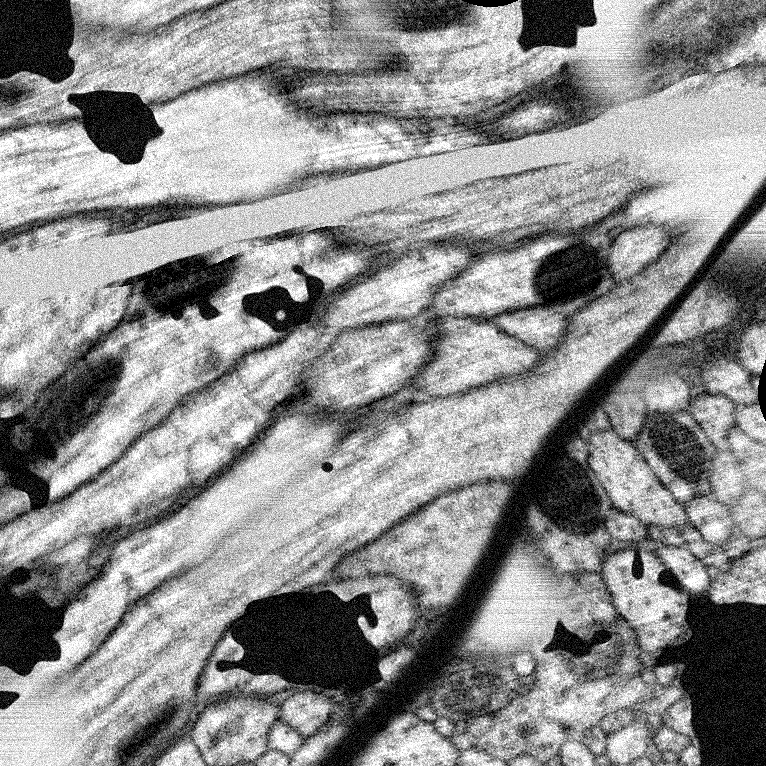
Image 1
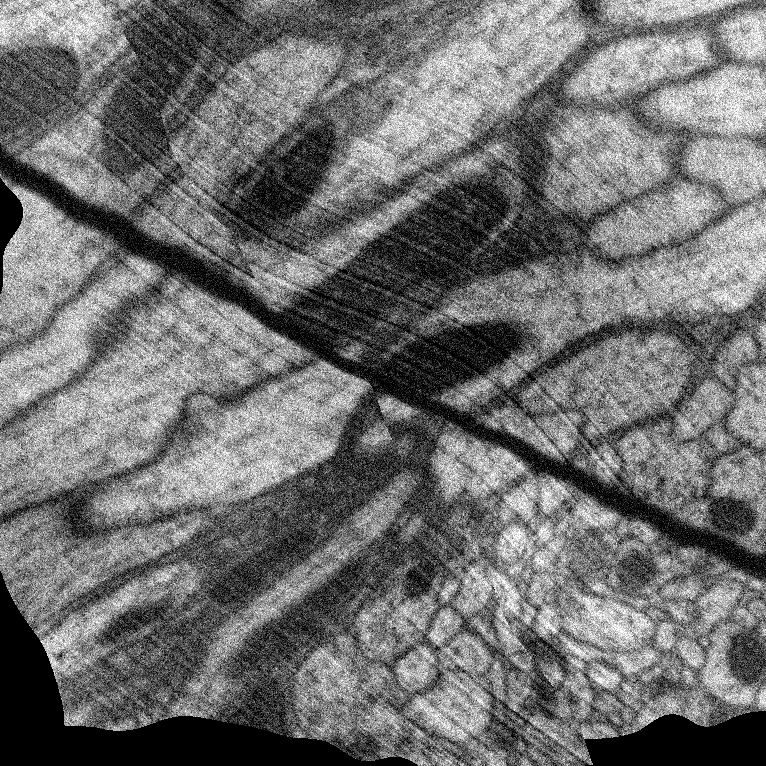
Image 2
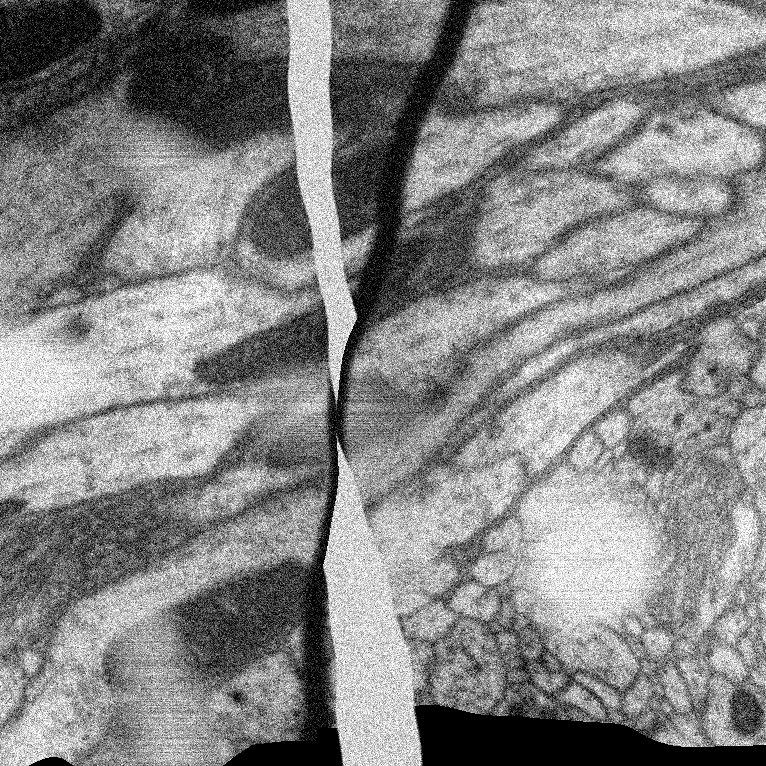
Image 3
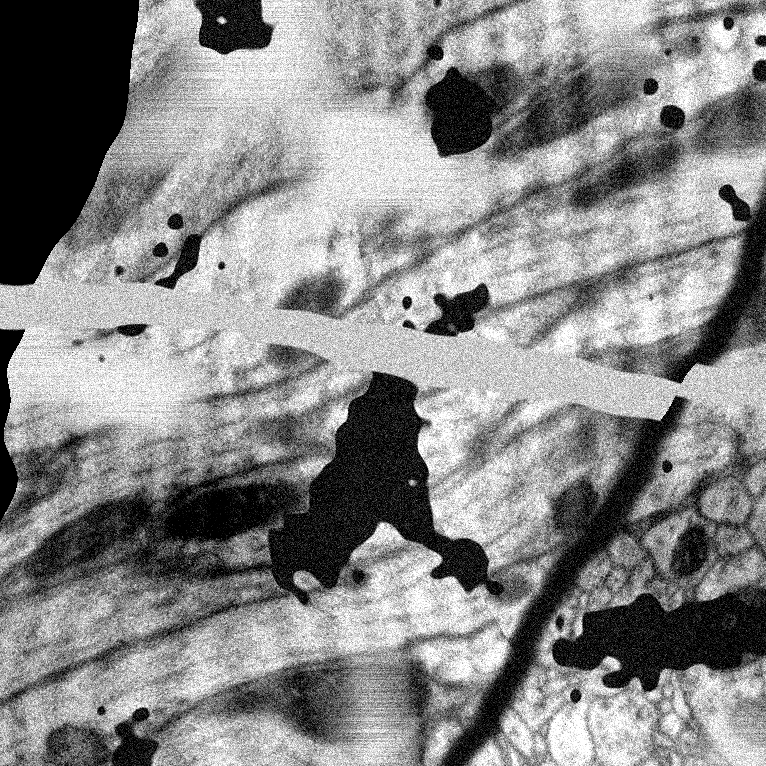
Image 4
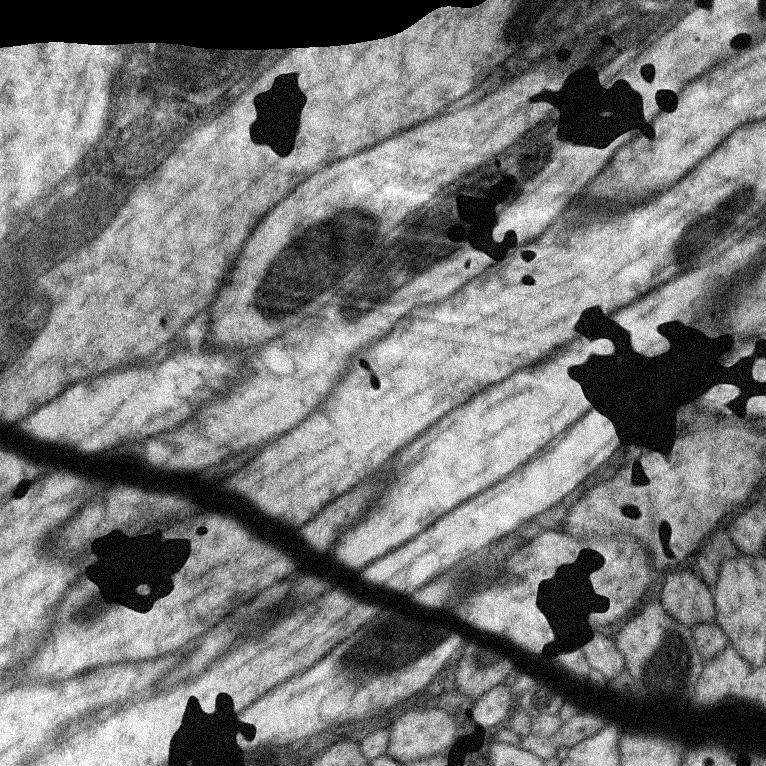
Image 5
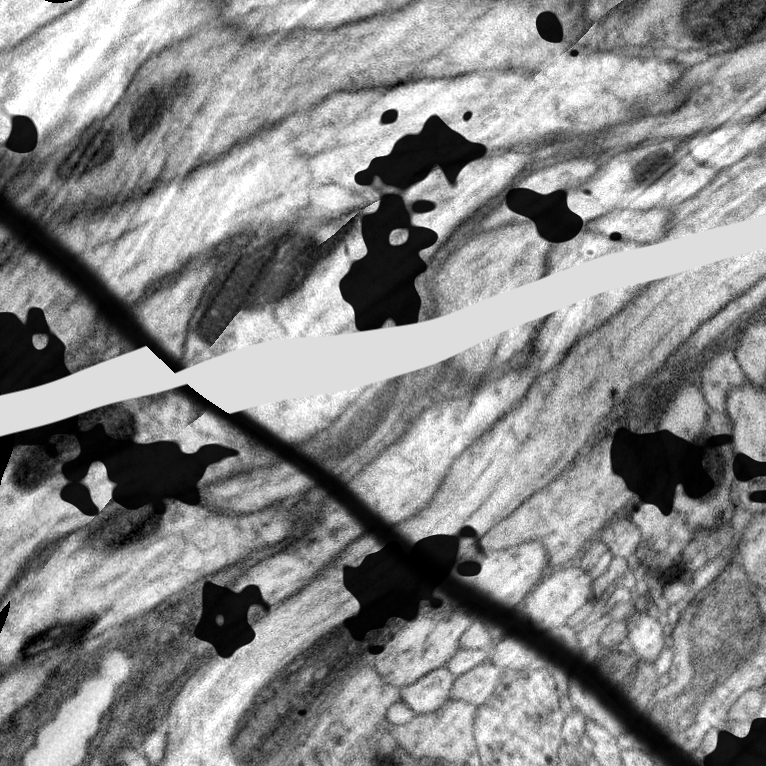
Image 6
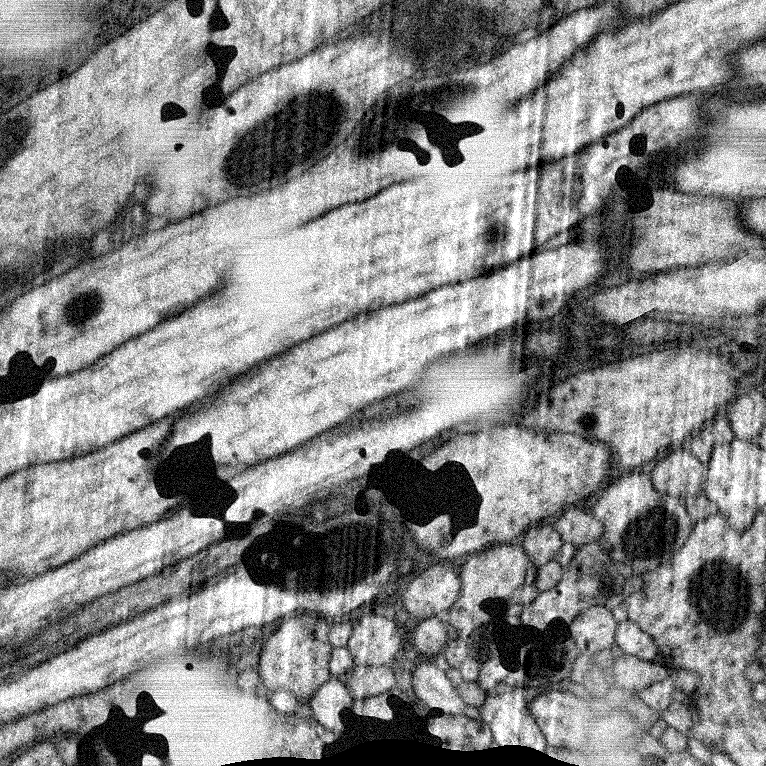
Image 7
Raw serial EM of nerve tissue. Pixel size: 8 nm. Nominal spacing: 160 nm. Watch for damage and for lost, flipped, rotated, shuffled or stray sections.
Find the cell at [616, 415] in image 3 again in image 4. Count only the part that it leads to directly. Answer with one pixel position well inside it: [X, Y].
[624, 549]

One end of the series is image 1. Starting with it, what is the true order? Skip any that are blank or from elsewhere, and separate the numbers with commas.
1, 6, 3, 2, 7, 5, 4

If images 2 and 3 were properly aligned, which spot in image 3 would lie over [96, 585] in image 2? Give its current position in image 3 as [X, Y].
[1, 554]

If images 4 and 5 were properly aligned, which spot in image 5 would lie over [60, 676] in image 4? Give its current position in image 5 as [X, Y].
[61, 758]

